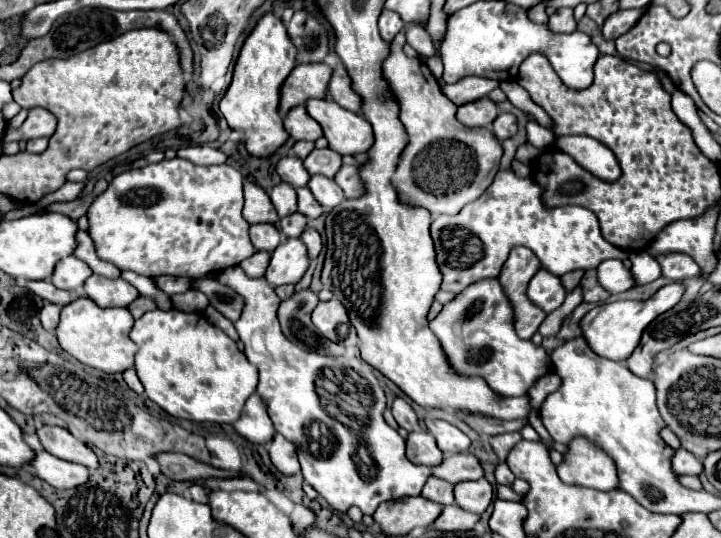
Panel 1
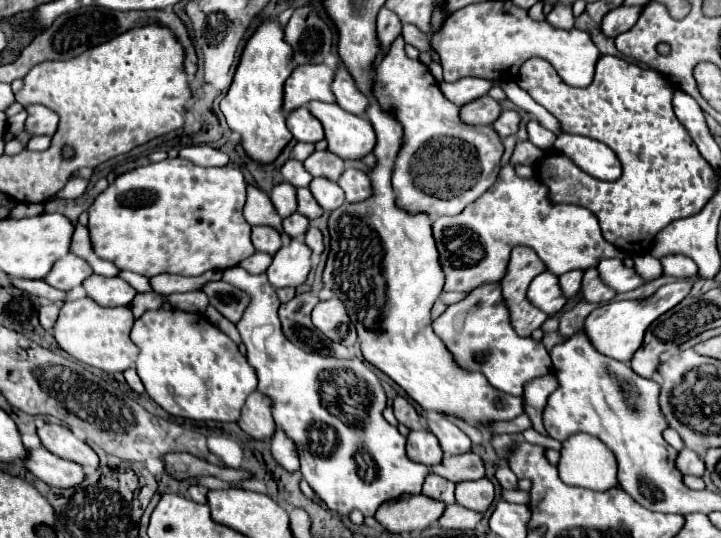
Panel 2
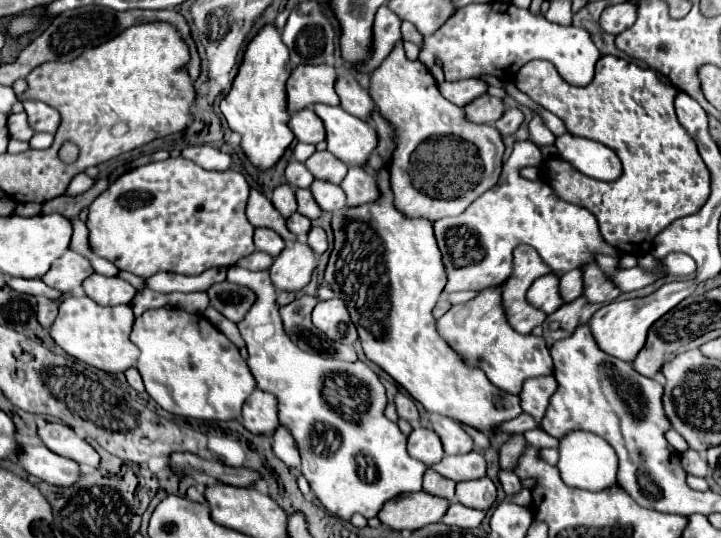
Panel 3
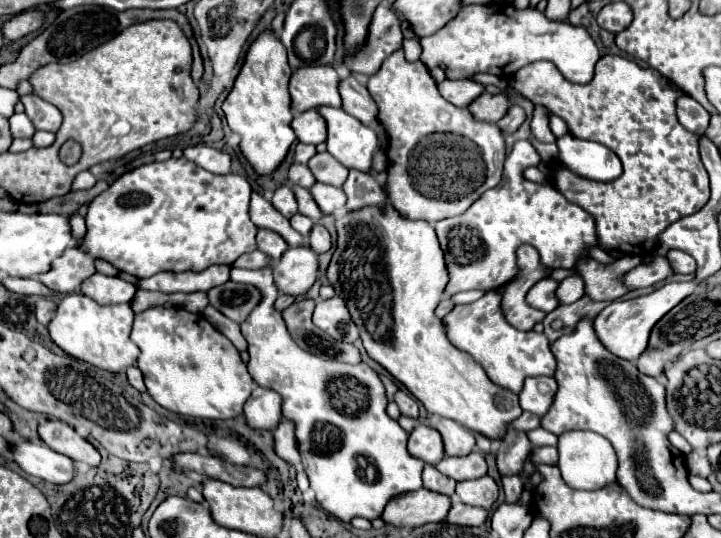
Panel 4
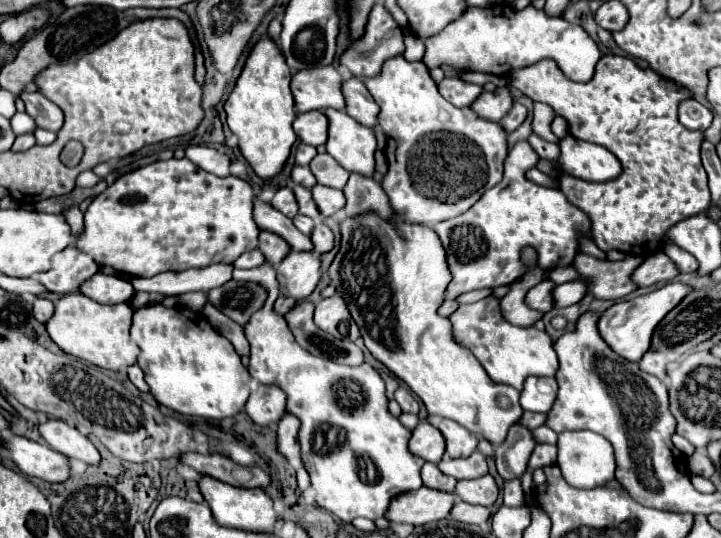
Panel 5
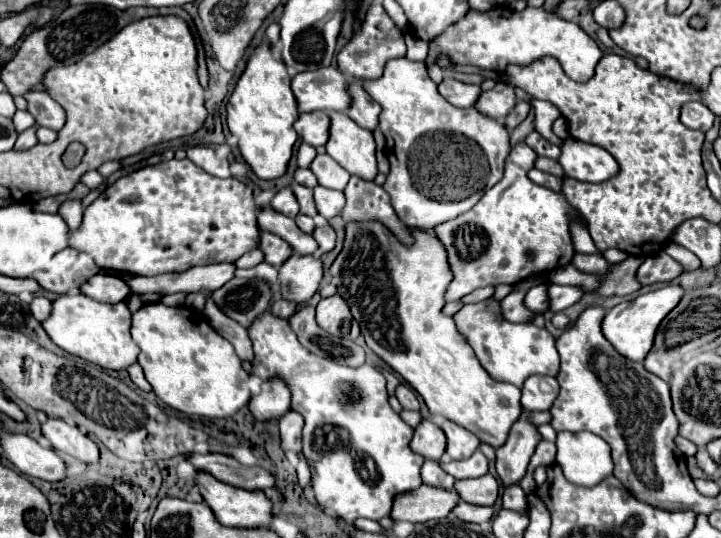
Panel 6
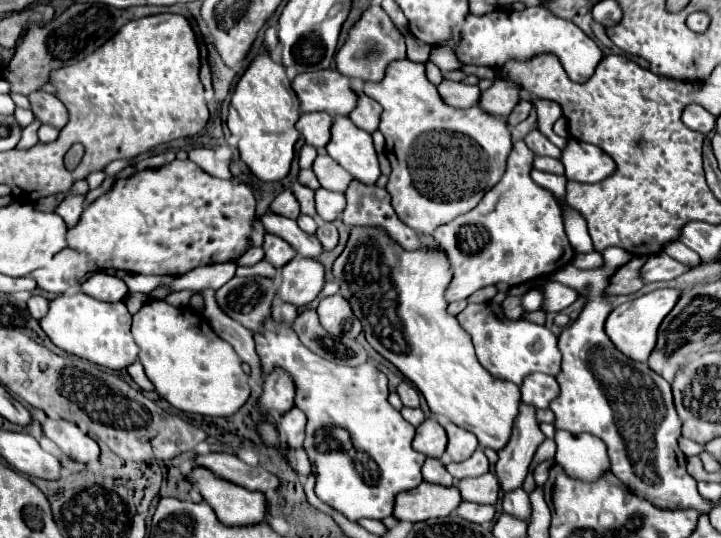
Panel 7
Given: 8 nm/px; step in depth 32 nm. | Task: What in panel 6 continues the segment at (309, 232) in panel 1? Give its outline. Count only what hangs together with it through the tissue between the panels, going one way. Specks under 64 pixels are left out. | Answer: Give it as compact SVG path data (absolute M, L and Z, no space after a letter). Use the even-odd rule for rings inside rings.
M328 224L316 226L316 230L314 230L312 236L314 236L316 242L320 244L320 254L330 252L330 250L334 248L334 244L336 244L336 234L334 234L334 230L332 230Z

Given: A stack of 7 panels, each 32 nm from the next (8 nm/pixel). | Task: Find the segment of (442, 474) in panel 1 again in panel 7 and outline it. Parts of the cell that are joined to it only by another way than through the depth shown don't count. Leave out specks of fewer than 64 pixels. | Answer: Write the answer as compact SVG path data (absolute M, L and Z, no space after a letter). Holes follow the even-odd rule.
M480 448L464 462L446 464L446 470L454 476L454 480L462 480L462 478L470 478L470 476L482 476L488 472L488 468L490 468L488 458L484 456L484 452Z

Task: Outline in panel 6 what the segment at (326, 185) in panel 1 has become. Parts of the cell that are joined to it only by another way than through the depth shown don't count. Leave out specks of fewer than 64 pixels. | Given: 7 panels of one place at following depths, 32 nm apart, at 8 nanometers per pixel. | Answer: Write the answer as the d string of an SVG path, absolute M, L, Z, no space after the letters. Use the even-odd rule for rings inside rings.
M316 186L314 188L314 200L316 200L316 208L324 218L332 218L338 212L342 212L344 208L344 194L340 190L328 190L324 186Z

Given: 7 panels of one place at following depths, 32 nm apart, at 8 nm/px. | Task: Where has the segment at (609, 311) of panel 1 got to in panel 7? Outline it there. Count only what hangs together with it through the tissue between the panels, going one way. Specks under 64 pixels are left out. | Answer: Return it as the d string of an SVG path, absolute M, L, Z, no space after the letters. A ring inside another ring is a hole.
M662 288L662 290L654 290L654 292L650 292L650 294L638 296L638 298L630 300L630 302L624 302L624 304L616 306L616 308L608 314L606 324L604 324L604 330L606 330L608 338L612 340L612 344L614 344L622 354L626 354L628 358L646 362L646 360L648 360L648 354L650 354L652 348L656 346L658 326L660 326L660 322L666 318L666 314L676 306L680 294L682 294L682 290L678 290L678 288Z

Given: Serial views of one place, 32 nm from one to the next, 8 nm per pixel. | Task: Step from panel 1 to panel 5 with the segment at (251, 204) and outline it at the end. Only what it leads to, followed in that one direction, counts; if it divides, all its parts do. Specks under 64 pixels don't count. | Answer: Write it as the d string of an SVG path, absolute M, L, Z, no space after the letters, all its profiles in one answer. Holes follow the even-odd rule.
M254 198L254 208L252 208L252 216L254 222L258 224L260 230L270 230L276 232L278 236L282 236L294 250L312 250L312 242L308 236L300 234L292 220L286 218L284 214L280 214L276 208L272 208L270 204L262 202L260 198Z

